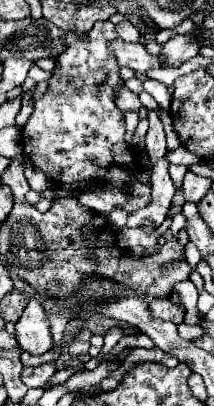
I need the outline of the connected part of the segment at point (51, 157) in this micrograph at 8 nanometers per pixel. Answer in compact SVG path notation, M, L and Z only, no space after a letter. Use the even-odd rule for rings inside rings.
M97 22L89 32L77 34L77 32L65 32L65 48L61 56L55 60L55 68L49 78L49 88L41 100L35 102L35 110L29 116L27 124L23 126L23 154L43 170L51 180L60 180L63 184L72 185L81 180L107 180L111 188L119 188L127 184L125 192L129 194L129 202L123 206L125 210L133 212L137 208L145 208L151 200L151 186L141 184L135 173L138 167L133 150L129 150L123 134L125 134L125 120L123 114L119 112L115 98L117 98L117 88L123 82L119 74L119 64L117 58L109 52L109 42L117 40L119 34L115 32L113 22Z

